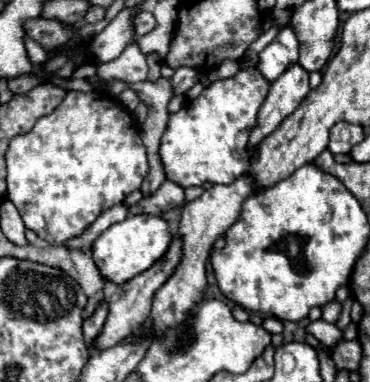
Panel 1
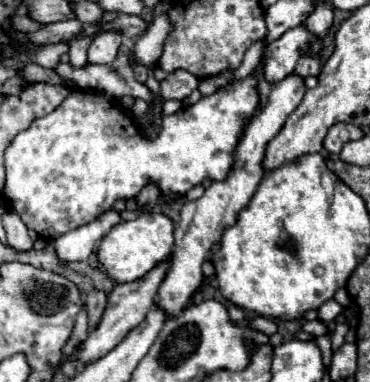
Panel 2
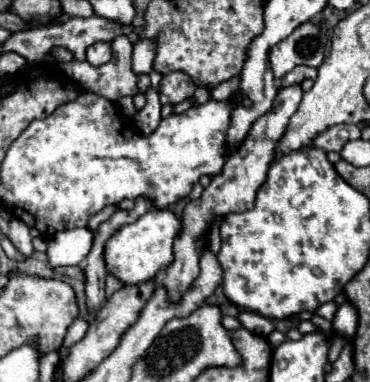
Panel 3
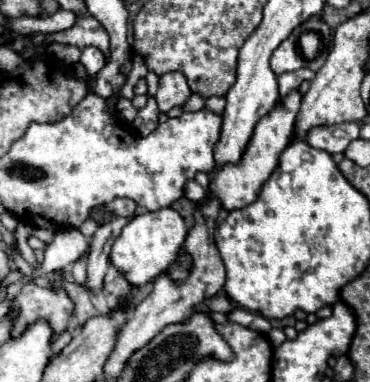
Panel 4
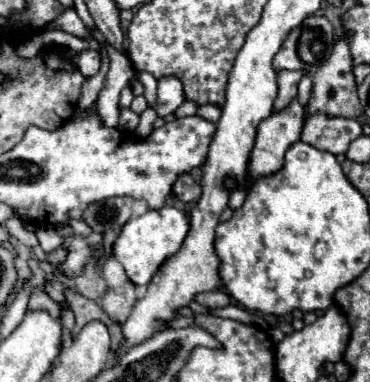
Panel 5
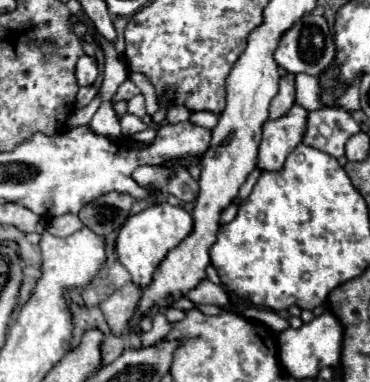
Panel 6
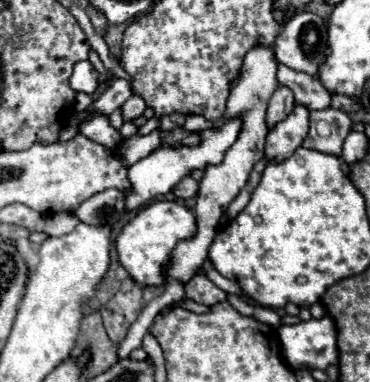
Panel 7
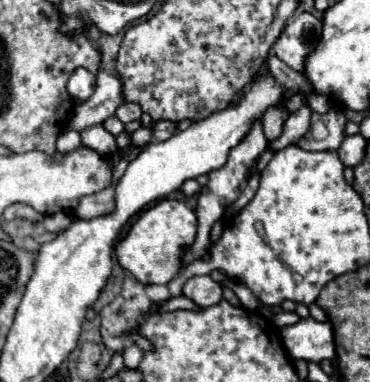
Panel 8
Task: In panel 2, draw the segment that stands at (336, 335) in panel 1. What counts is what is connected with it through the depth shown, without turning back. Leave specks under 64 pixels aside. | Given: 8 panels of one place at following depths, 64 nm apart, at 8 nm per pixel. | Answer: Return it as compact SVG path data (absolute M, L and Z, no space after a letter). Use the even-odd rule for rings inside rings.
M312 320L312 322L304 322L304 326L302 326L302 330L304 332L308 332L310 336L322 336L322 334L326 334L326 324L324 322L320 322L320 320Z

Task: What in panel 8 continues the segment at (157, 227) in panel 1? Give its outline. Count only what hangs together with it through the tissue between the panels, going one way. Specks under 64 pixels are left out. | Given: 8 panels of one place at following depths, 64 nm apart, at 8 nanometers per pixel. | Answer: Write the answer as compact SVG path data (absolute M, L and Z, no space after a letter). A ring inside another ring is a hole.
M160 200L154 206L150 206L148 210L144 210L138 220L132 224L130 232L126 234L126 238L122 238L116 244L116 256L118 262L124 270L132 272L136 276L136 280L140 280L142 284L168 284L184 266L184 254L186 248L194 242L196 238L196 214L194 210L190 210L182 200Z

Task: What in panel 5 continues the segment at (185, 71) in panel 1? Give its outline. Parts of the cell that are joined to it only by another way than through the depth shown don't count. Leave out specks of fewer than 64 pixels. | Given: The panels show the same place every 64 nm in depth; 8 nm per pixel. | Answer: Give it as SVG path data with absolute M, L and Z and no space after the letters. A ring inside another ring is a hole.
M166 76L158 82L158 104L156 104L156 114L160 118L166 118L172 114L180 104L184 102L184 90L182 82L174 76Z

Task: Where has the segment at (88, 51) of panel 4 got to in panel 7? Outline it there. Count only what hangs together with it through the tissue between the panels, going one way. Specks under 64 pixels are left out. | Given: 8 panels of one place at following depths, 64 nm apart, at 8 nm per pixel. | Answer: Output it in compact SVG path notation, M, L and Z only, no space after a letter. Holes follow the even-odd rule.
M80 62L76 64L72 76L70 76L70 88L74 92L84 92L92 96L98 88L98 74L90 62Z

